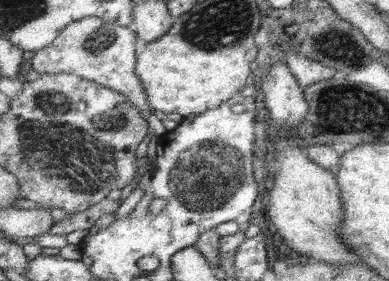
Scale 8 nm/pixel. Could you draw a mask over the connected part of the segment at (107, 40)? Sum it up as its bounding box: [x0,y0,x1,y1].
[27,17,155,114]

